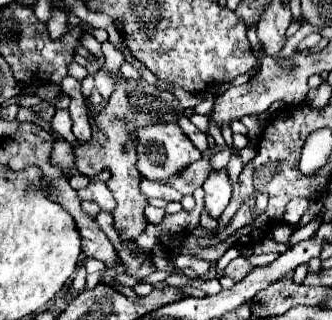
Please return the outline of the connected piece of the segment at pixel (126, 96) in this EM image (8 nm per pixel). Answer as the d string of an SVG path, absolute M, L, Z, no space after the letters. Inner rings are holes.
M125 80L117 82L111 98L103 104L101 112L93 122L97 122L97 128L93 130L93 136L89 142L77 142L73 146L73 154L77 160L77 170L89 178L97 176L103 170L111 172L111 178L107 186L111 188L117 206L113 210L113 228L117 230L121 240L135 240L147 226L147 220L143 216L143 208L147 206L147 198L139 192L139 172L135 168L135 136L133 130L165 122L165 118L171 112L171 120L175 122L179 114L185 110L179 106L179 100L173 96L173 92L163 92L153 84L147 84L145 80ZM125 104L125 108L121 108Z

